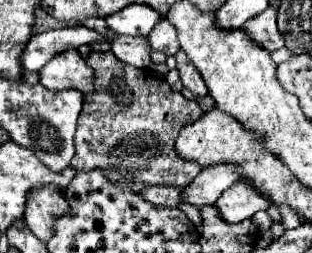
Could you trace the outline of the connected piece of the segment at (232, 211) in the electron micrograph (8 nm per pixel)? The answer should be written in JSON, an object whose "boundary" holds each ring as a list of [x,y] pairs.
{"boundary":[[[241,179],[237,181],[237,185],[229,187],[215,205],[219,205],[217,209],[221,217],[225,217],[225,221],[239,223],[243,219],[253,217],[257,211],[269,209],[273,203],[269,201],[269,197],[259,193],[259,189],[251,185],[251,181]]]}

